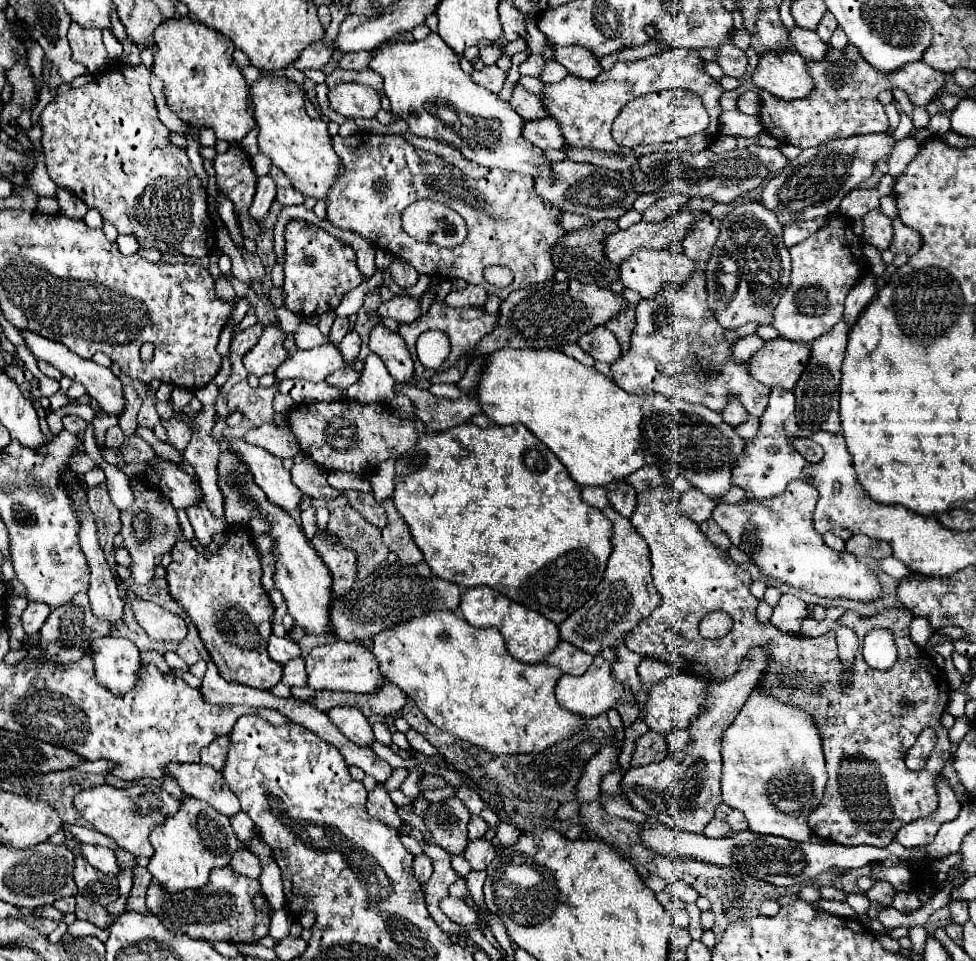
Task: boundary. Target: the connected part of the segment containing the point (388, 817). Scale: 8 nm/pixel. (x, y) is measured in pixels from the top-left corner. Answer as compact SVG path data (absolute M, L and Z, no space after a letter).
M378 784L376 790L368 794L366 808L368 808L368 814L372 818L380 818L380 820L384 820L384 824L388 824L388 826L392 826L398 831L402 830L402 822L397 814L397 807L390 800L390 796L386 794L384 784Z

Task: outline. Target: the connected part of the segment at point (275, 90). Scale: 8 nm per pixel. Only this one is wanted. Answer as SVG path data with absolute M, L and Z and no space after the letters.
M260 76L248 88L254 118L258 124L258 146L274 166L278 166L302 194L326 198L330 180L338 176L338 156L332 148L328 124L320 118L310 118L302 86L286 76Z

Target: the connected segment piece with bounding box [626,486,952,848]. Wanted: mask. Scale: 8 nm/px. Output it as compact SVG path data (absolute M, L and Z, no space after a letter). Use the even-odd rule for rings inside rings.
M668 486L638 492L636 510L630 516L630 522L650 548L652 578L662 596L662 604L642 620L638 628L634 628L626 638L626 646L640 656L662 662L686 660L686 664L672 664L672 668L706 680L726 680L728 676L734 676L740 668L740 658L744 658L750 648L756 644L770 646L768 670L762 676L764 688L770 694L780 696L780 700L806 708L822 732L830 778L820 806L808 816L810 830L822 840L842 846L888 846L904 824L930 816L934 814L934 808L938 808L934 776L942 770L944 756L946 760L950 758L952 748L948 736L936 736L936 746L930 752L930 768L914 772L904 764L908 748L914 746L926 727L946 732L940 726L940 716L950 694L944 670L940 670L908 636L912 612L906 608L892 608L874 618L860 618L854 612L846 612L838 618L838 622L852 628L860 640L864 640L864 636L874 628L888 628L894 634L898 648L898 660L888 670L870 668L864 662L862 652L858 652L852 672L852 688L842 692L838 684L842 664L838 660L834 632L820 638L802 638L782 634L770 622L760 624L754 614L750 574L724 550L716 548L700 532L696 522L680 514L680 496L682 494ZM714 610L728 612L734 626L726 636L708 640L700 636L698 624L704 614ZM903 702L908 702L908 705ZM911 721L917 724L917 728L902 728Z

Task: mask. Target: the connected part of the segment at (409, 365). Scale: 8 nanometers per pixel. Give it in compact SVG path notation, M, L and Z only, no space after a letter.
M382 324L376 326L370 334L370 350L382 358L396 382L410 382L414 378L414 362L406 344L402 344L402 338L396 332L384 328Z

